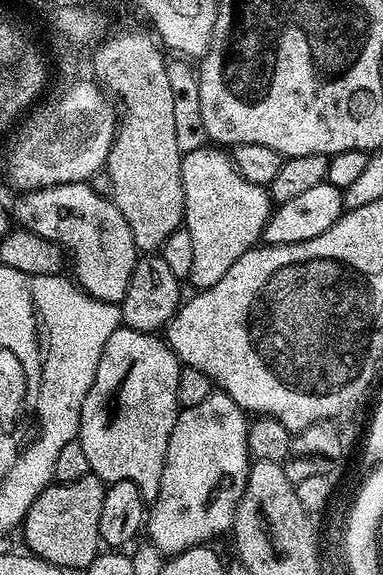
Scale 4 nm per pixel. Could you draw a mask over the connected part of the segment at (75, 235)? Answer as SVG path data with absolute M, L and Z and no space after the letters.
M89 182L35 188L18 197L16 223L18 220L24 231L34 232L39 238L47 238L64 249L68 259L69 256L73 259L72 275L76 283L90 296L120 305L127 294L139 253L135 238L131 238L131 226L127 226L127 218L119 214L112 199L95 194Z

